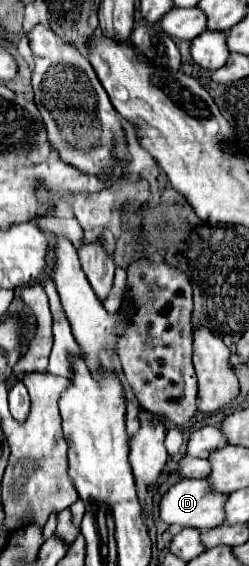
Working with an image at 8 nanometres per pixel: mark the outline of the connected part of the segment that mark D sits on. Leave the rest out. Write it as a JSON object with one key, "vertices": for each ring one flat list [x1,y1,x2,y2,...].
{"vertices":[[184,479,172,485,160,499,160,519,168,525,192,527,192,529,212,529,224,523,224,503,226,495,212,493,206,479]]}

